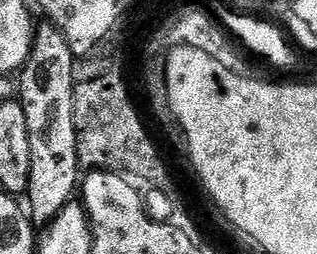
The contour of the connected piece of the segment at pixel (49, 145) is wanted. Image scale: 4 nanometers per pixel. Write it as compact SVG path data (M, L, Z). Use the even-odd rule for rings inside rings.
M42 22L42 25L34 28L30 57L20 69L22 81L17 81L16 96L28 122L30 147L30 181L24 200L31 221L38 226L45 226L54 220L56 214L60 214L60 210L64 210L64 206L75 199L80 188L77 128L73 110L75 63L76 57L70 49L70 43L64 34L60 34L56 25Z

